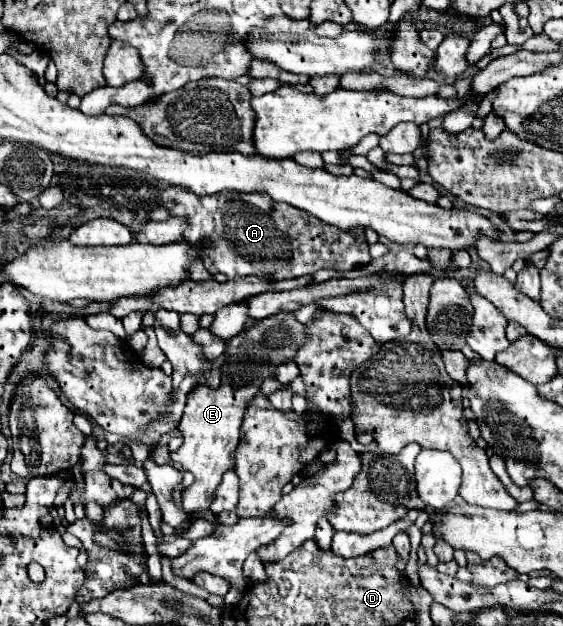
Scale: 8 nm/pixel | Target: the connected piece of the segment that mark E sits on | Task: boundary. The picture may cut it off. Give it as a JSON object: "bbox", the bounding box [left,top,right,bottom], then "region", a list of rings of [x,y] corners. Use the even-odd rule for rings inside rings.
{"bbox":[171,313,305,511],"region":[[[277,313],[255,321],[235,337],[225,341],[225,363],[221,365],[221,387],[195,387],[189,393],[179,431],[183,433],[183,445],[171,453],[175,465],[195,475],[195,483],[183,491],[183,509],[199,511],[209,509],[213,493],[225,471],[235,465],[235,447],[239,443],[241,421],[249,399],[259,391],[265,379],[273,377],[277,367],[297,353],[297,347],[305,343],[305,325],[291,313]],[[271,341],[271,343],[269,343]],[[275,345],[275,347],[271,347]]]}

